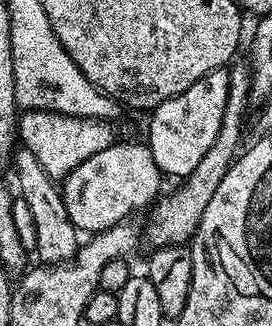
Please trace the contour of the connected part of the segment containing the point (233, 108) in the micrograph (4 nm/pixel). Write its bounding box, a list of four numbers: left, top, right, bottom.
[142,62,252,249]

